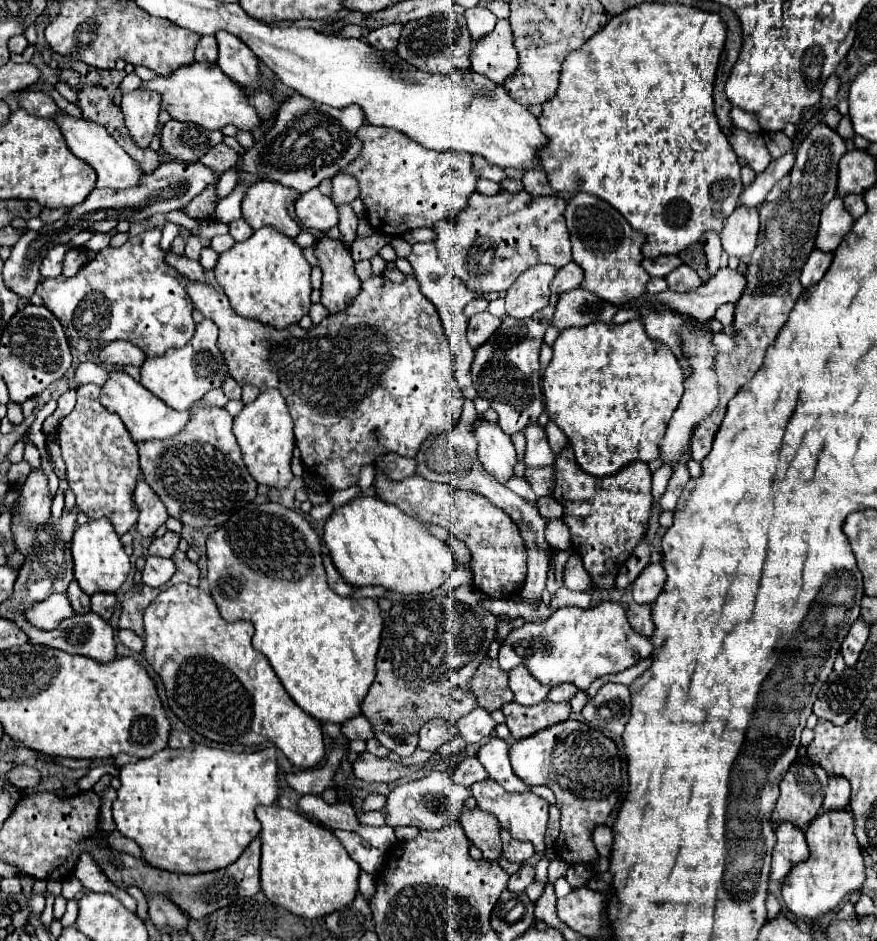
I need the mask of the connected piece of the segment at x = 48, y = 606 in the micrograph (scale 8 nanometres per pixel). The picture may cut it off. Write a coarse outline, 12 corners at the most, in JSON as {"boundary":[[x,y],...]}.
{"boundary":[[64,593],[30,605],[26,619],[32,627],[52,631],[72,617]]}

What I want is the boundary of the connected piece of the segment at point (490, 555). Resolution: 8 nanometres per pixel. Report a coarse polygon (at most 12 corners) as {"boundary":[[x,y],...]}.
{"boundary":[[376,475],[380,499],[444,527],[472,553],[474,585],[514,597],[526,579],[516,523],[486,497]]}

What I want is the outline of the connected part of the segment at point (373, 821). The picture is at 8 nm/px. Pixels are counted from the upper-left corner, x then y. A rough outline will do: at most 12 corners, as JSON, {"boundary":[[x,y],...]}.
{"boundary":[[381,811],[357,814],[360,823],[370,826],[385,825]]}

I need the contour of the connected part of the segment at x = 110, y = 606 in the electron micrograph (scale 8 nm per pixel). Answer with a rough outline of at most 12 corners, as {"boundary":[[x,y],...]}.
{"boundary":[[110,593],[92,595],[92,611],[102,619],[114,613],[116,597]]}

